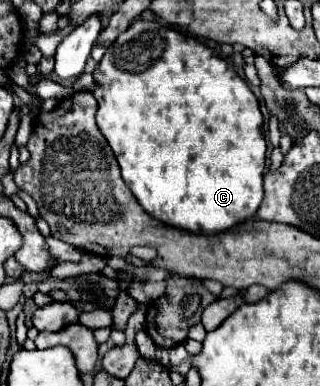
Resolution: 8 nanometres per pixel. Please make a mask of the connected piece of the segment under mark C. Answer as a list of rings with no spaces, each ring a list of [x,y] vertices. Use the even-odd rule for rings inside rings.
[[[135,19],[127,27],[127,31],[123,31],[115,39],[115,43],[111,47],[107,47],[101,63],[93,71],[93,79],[95,79],[93,95],[99,103],[97,125],[119,161],[123,181],[129,185],[129,189],[133,191],[133,195],[137,197],[137,201],[143,205],[143,209],[149,215],[153,215],[161,223],[169,223],[171,227],[179,227],[179,229],[185,229],[191,233],[201,233],[201,235],[215,235],[215,233],[227,231],[233,225],[255,215],[255,211],[263,199],[263,169],[265,169],[265,151],[267,151],[267,143],[265,143],[265,135],[263,135],[263,115],[259,111],[259,103],[257,103],[253,91],[235,73],[235,69],[225,59],[219,57],[219,53],[215,49],[201,43],[197,37],[185,35],[165,23]]]

